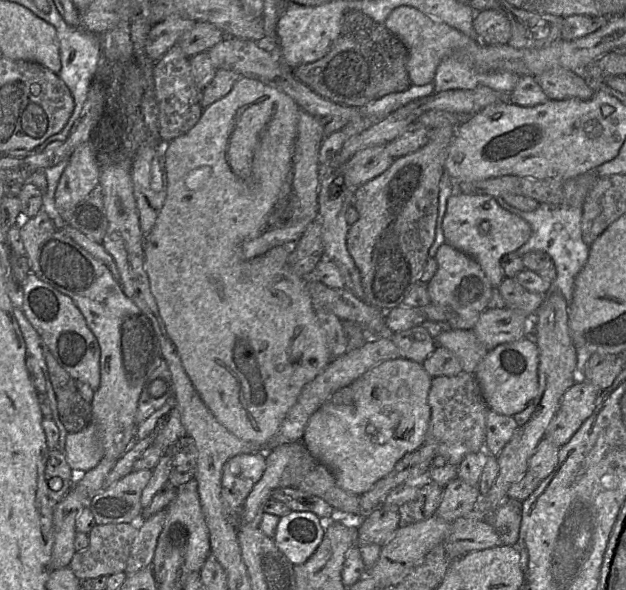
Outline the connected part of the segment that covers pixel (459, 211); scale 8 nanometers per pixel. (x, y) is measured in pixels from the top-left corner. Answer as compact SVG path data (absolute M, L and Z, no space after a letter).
M456 192L447 201L442 230L445 242L473 257L493 287L498 287L504 279L501 258L519 249L532 233L529 223L501 207L497 198Z

